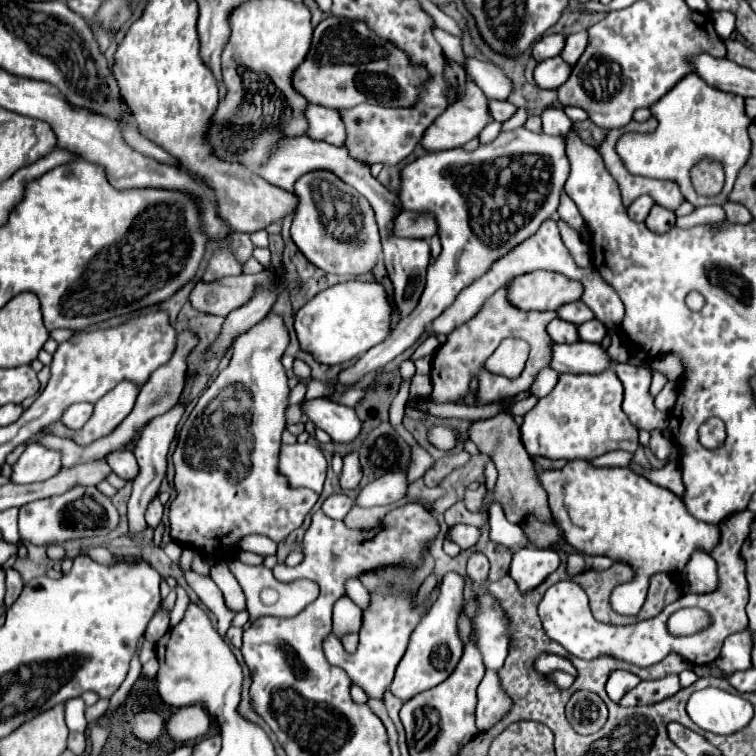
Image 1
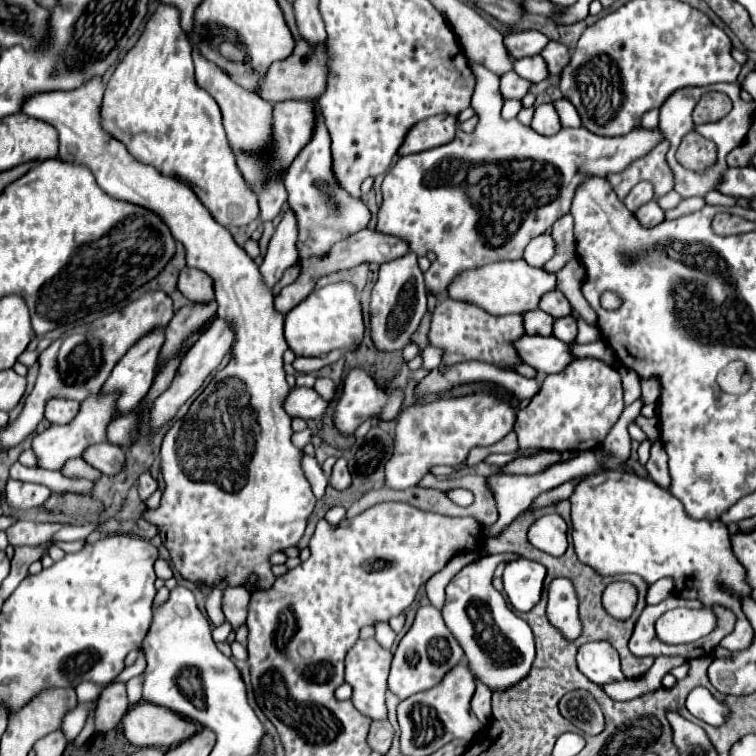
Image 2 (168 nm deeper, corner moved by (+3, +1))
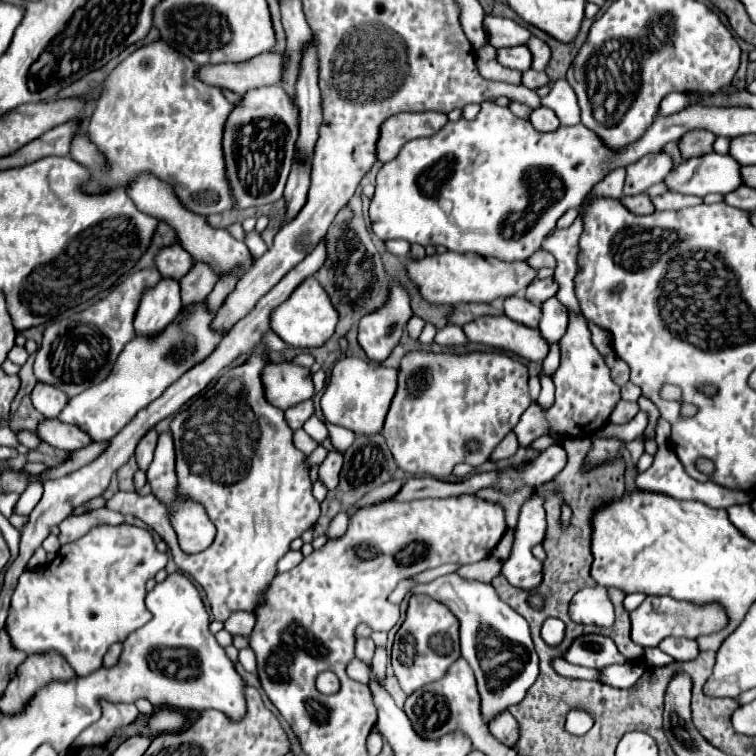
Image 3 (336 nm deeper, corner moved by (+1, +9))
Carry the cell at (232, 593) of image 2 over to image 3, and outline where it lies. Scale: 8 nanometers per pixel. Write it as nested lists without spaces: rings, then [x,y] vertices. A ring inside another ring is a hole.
[[[247,612],[231,614],[231,618],[225,622],[225,630],[231,632],[233,636],[249,636],[255,626],[255,616]]]

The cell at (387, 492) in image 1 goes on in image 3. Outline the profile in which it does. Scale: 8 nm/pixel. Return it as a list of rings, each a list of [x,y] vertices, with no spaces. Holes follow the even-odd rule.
[[[415,350],[405,354],[399,366],[397,392],[383,426],[397,466],[413,476],[435,478],[449,476],[461,462],[481,466],[529,408],[527,380],[527,366],[501,352],[457,356]],[[467,440],[479,440],[481,448],[467,452]]]

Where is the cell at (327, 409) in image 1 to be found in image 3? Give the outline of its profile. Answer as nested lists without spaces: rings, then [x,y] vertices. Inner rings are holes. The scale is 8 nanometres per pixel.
[[[293,362],[267,364],[263,368],[261,382],[267,402],[281,410],[287,410],[297,402],[311,398],[315,392],[311,382],[311,370]]]

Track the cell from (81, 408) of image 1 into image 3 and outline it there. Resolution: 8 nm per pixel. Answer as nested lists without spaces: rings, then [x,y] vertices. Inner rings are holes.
[[[37,382],[37,386],[31,392],[31,402],[45,418],[57,418],[63,406],[69,402],[69,398],[67,394],[63,394],[63,390],[51,384]]]

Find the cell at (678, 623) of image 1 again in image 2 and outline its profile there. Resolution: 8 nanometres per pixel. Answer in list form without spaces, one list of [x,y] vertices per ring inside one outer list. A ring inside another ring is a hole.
[[[619,468],[585,476],[575,486],[569,502],[575,552],[583,564],[591,566],[599,574],[615,576],[631,572],[639,574],[647,584],[653,584],[663,576],[681,580],[693,574],[701,580],[697,598],[703,608],[675,608],[665,612],[657,620],[657,638],[661,642],[687,644],[707,636],[717,626],[712,606],[723,606],[737,616],[737,624],[735,630],[719,642],[719,646],[731,652],[749,648],[749,642],[753,640],[751,624],[745,618],[739,600],[729,594],[749,594],[749,586],[743,566],[733,556],[725,524],[689,518],[681,502],[677,502],[669,490],[657,486],[651,478],[641,478]],[[717,584],[723,584],[723,588]]]

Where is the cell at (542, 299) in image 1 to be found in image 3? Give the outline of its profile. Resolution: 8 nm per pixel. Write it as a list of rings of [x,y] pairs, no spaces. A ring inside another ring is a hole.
[[[443,252],[425,256],[423,260],[407,262],[407,276],[417,286],[421,296],[429,304],[469,304],[469,302],[493,302],[497,298],[507,298],[513,294],[523,294],[523,290],[535,280],[537,270],[525,262],[499,262],[497,258],[483,258],[477,254]]]

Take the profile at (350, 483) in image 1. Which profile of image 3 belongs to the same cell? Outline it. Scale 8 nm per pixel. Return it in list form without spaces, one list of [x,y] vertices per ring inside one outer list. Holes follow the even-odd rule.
[[[331,450],[327,454],[327,458],[323,460],[323,464],[319,466],[319,480],[325,484],[327,490],[335,490],[337,482],[339,482],[339,470],[343,464],[343,456],[335,450]]]

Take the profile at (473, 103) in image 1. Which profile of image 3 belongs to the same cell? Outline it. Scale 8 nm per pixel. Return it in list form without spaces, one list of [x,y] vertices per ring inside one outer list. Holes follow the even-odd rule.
[[[393,114],[381,124],[377,140],[377,160],[387,162],[395,158],[405,142],[421,136],[433,136],[445,124],[445,114]]]

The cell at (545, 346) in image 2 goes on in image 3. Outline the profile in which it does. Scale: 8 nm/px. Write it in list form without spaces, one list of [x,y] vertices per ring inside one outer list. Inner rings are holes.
[[[507,316],[475,318],[463,326],[463,332],[469,342],[507,350],[527,360],[543,360],[547,356],[547,342],[539,338],[539,332],[517,324]]]

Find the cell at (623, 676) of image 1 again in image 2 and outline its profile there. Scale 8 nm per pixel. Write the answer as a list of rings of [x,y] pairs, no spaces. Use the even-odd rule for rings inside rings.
[[[609,642],[583,644],[577,654],[577,664],[579,670],[599,686],[619,682],[625,678],[621,672],[619,654]]]

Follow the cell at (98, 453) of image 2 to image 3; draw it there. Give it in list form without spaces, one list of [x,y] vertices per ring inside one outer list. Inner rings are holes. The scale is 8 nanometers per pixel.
[[[45,418],[43,422],[39,422],[37,436],[41,438],[41,442],[45,442],[53,448],[59,448],[59,450],[67,450],[67,452],[75,452],[75,450],[91,444],[91,438],[87,438],[87,434],[83,434],[83,430],[79,430],[77,426],[71,426],[71,424],[63,424],[57,418]]]

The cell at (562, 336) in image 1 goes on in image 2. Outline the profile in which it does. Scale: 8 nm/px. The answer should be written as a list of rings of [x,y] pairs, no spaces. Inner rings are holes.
[[[531,310],[529,314],[523,314],[527,334],[539,334],[539,336],[551,336],[555,320],[551,314],[545,314],[543,310]]]

